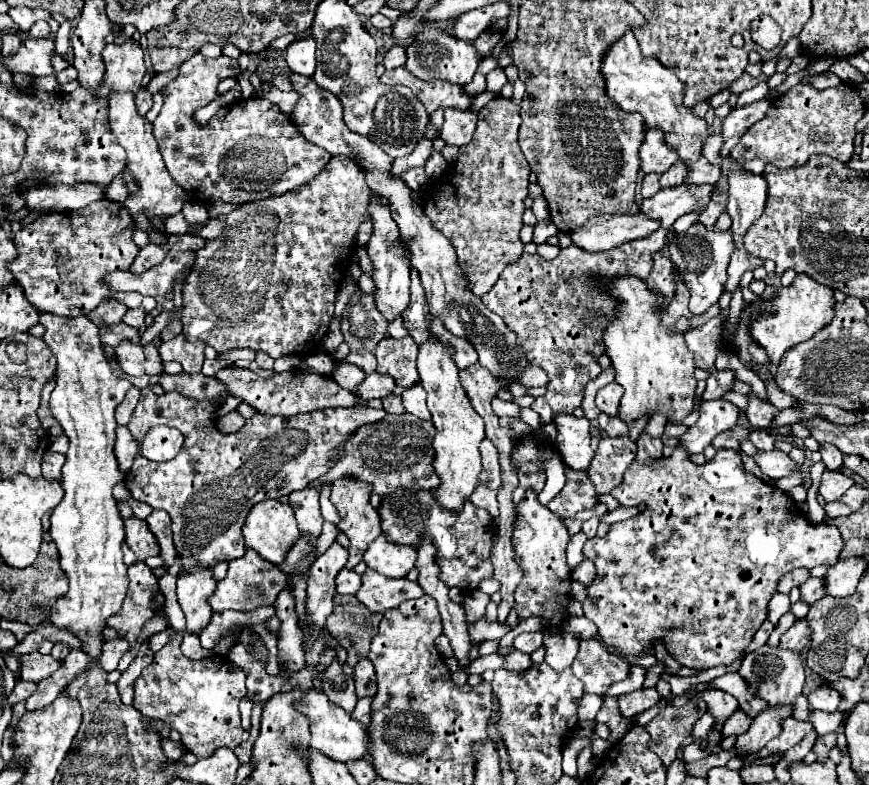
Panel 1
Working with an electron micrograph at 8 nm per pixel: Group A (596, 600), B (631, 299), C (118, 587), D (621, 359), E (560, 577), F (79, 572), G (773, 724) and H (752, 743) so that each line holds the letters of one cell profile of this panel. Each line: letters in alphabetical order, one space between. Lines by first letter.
A
B D
C F
E
G H

